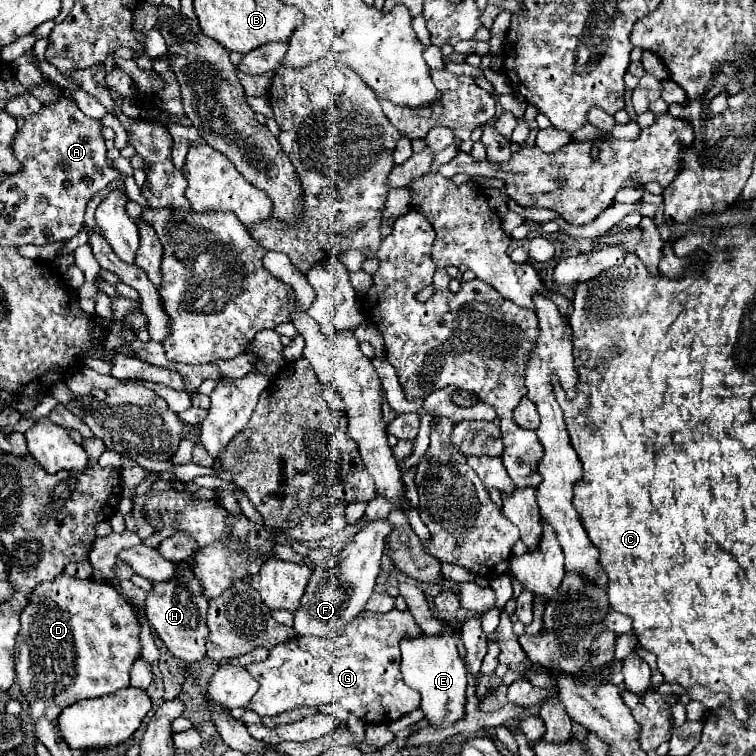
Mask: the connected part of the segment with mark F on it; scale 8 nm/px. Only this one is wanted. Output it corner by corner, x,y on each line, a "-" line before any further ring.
384,520
370,522
350,542
348,548
322,566
316,566
302,596
302,606
294,612
294,630
298,636
336,638
344,626
366,610
366,602
374,592
374,580
380,574
380,558
386,550
386,536
392,526

